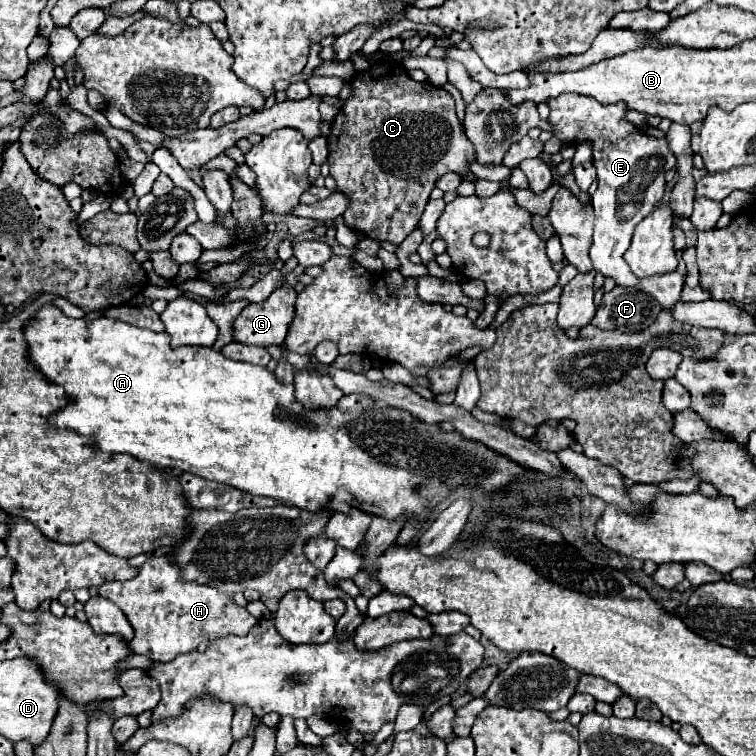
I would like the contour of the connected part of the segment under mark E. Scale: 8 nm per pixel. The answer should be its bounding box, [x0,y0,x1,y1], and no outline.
[548,95,684,309]

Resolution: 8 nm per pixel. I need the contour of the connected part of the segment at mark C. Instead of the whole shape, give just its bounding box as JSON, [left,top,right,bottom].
[328,61,474,245]

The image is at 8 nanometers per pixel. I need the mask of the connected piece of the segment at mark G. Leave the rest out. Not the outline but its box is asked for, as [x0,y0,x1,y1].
[232,285,296,347]

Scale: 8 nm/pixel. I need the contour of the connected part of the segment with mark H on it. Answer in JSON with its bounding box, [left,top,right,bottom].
[98,555,258,663]

